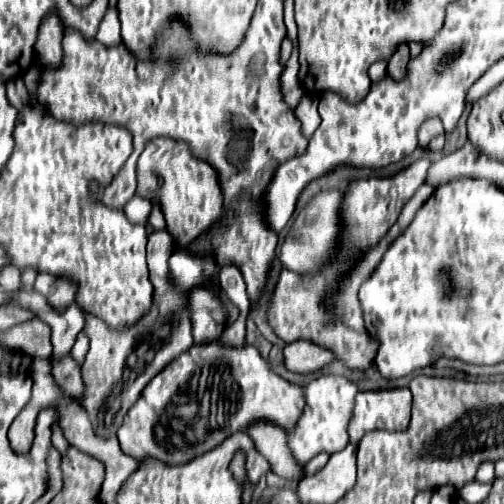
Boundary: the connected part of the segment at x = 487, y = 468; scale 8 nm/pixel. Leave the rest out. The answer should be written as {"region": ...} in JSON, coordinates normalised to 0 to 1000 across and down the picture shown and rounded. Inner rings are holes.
{"region":[[[960,915],[956,927],[948,927],[944,954],[948,958],[972,958],[976,950],[980,950],[980,919],[976,915]]]}

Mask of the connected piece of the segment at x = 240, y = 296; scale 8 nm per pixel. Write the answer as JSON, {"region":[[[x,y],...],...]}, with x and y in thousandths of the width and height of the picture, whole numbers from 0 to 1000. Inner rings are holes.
{"region":[[[452,526],[452,530],[440,530],[440,534],[437,534],[437,569],[440,569],[440,577],[452,585],[452,593],[456,593],[480,621],[492,617],[496,593],[492,593],[488,562],[484,562],[480,542],[472,538],[472,530]]]}

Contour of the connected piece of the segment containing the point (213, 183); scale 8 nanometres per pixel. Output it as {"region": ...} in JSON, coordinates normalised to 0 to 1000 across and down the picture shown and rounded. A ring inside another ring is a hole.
{"region":[[[313,272],[290,288],[274,315],[274,387],[298,395],[302,403],[313,395],[313,407],[321,407],[321,423],[333,442],[333,458],[349,486],[373,486],[440,423],[440,383],[429,339],[413,323],[389,315],[377,304],[373,284],[349,276]],[[313,351],[325,355],[321,371],[310,363]]]}

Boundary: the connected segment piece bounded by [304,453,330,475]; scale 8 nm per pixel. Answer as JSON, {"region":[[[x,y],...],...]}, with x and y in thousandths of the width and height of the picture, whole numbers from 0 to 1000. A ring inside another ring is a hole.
{"region":[[[631,899],[623,911],[615,911],[607,923],[603,923],[603,938],[607,942],[623,942],[627,935],[635,935],[643,923],[647,923],[647,915],[651,915],[651,899]]]}

